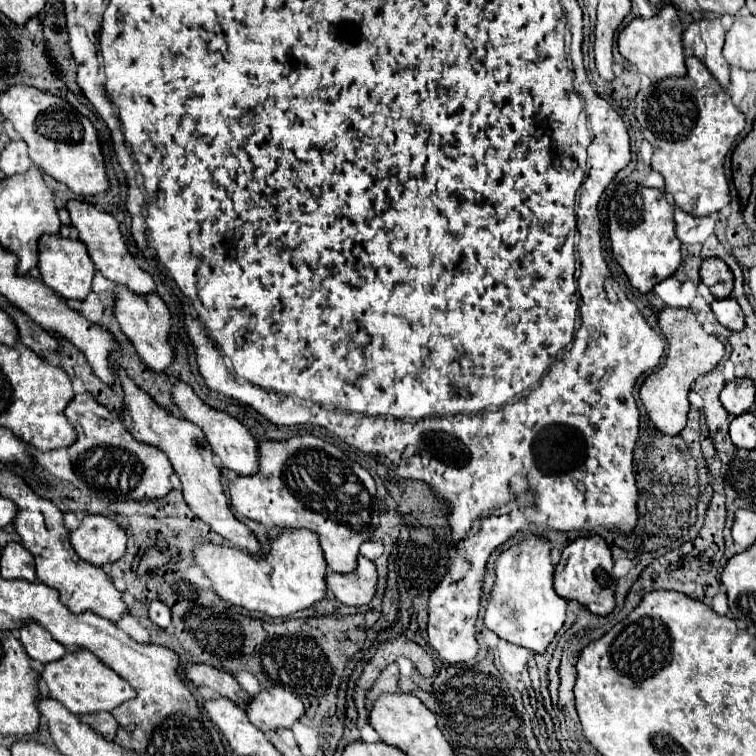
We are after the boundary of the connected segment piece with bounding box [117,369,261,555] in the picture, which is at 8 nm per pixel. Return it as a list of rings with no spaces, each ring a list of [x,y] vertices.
[[[117,369],[117,375],[119,375],[119,381],[123,383],[123,391],[125,391],[123,419],[125,419],[125,427],[129,429],[129,433],[137,441],[149,443],[149,445],[161,449],[169,457],[175,473],[181,479],[185,503],[195,513],[195,517],[205,521],[211,527],[211,531],[219,533],[229,543],[249,551],[251,555],[257,555],[261,551],[261,545],[255,539],[255,535],[249,531],[249,527],[245,527],[233,515],[229,501],[227,501],[227,495],[225,495],[225,489],[223,489],[223,483],[221,483],[221,469],[213,463],[213,451],[211,451],[211,445],[205,439],[203,431],[197,425],[193,425],[185,419],[179,419],[179,417],[171,415],[169,411],[165,411],[163,407],[159,407],[143,389],[139,389],[125,375],[123,369]]]

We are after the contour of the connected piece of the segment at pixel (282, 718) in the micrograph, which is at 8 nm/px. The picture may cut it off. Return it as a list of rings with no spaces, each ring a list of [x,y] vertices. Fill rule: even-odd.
[[[267,687],[245,707],[249,721],[263,733],[277,729],[289,729],[295,721],[301,719],[305,707],[301,699],[283,687]]]

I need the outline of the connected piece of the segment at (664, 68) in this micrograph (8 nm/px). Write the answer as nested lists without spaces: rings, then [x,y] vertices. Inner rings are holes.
[[[673,5],[663,7],[657,15],[651,19],[637,17],[633,19],[617,37],[619,53],[637,67],[639,73],[647,75],[653,83],[669,79],[669,77],[683,77],[687,73],[685,69],[685,55],[683,55],[683,25],[677,17],[677,11]]]

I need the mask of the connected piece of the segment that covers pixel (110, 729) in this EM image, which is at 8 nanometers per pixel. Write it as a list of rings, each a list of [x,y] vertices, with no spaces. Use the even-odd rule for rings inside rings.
[[[101,713],[101,715],[81,715],[79,717],[83,723],[87,723],[91,729],[95,729],[103,739],[113,741],[117,733],[117,721],[113,719],[111,713]]]

